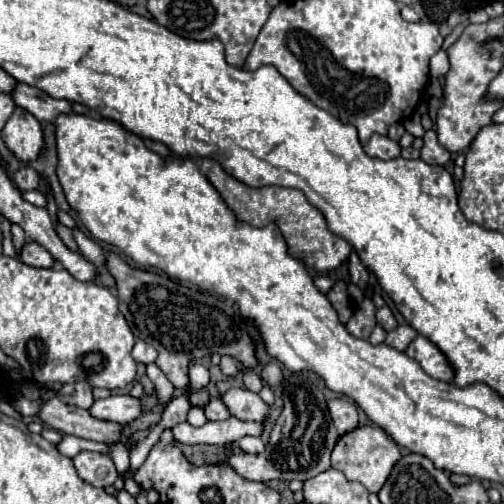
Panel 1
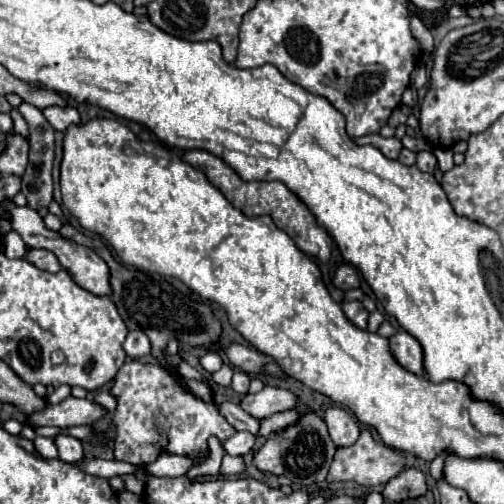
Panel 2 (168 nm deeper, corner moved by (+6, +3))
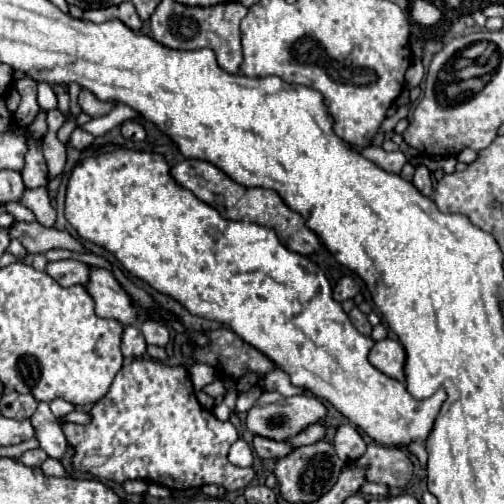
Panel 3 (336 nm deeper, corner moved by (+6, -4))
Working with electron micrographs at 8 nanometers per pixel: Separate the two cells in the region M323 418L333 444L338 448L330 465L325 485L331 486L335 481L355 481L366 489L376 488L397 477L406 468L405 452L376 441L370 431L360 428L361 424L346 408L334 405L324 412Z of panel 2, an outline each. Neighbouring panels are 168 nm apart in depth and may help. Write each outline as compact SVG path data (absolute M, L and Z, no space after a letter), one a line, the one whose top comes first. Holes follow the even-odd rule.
M334 405L323 414L333 444L339 447L350 447L358 441L361 433L360 423L344 407Z
M361 430L360 437L355 444L350 447L339 447L335 452L325 485L331 486L335 481L355 481L366 489L383 486L406 468L405 456L405 452L376 441L370 431Z

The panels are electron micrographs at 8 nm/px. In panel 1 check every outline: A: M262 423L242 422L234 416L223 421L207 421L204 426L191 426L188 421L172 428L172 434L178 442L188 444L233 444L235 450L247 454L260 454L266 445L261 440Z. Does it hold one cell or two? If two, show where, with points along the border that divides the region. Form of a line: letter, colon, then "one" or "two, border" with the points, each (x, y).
A: two, border (260, 436), (244, 435), (233, 444)

